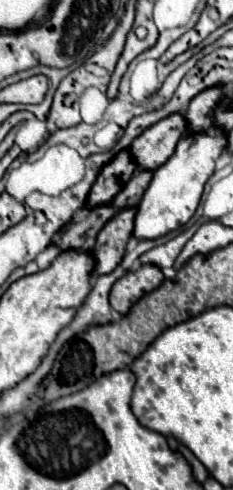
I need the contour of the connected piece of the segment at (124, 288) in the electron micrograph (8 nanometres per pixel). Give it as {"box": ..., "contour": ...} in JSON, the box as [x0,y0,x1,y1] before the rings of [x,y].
{"box":[110,264,164,314],"contour":[[[152,264],[142,266],[138,272],[128,272],[112,286],[110,306],[120,314],[128,314],[130,306],[138,302],[144,294],[156,290],[162,284],[162,280],[164,276],[160,268]]]}

